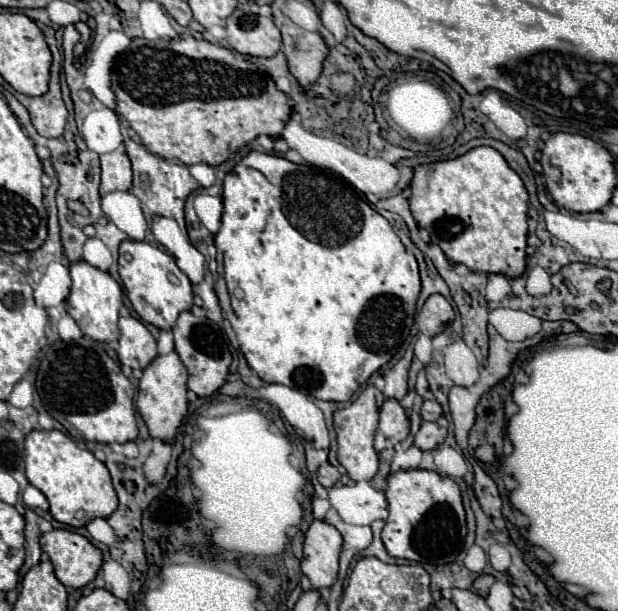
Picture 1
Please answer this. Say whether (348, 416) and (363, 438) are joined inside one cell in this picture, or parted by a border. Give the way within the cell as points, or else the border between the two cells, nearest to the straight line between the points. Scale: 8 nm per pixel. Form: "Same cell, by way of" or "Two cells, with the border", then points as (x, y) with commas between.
Same cell, by way of (356, 427)

